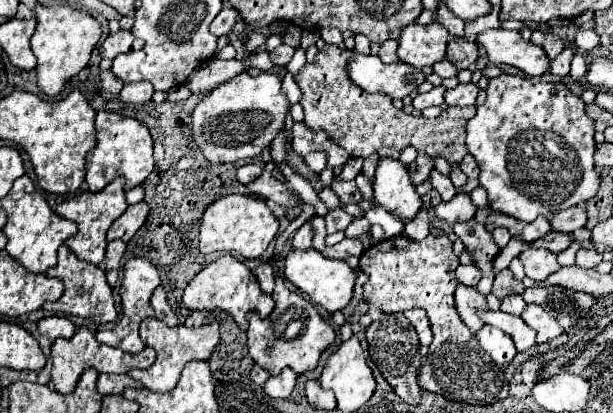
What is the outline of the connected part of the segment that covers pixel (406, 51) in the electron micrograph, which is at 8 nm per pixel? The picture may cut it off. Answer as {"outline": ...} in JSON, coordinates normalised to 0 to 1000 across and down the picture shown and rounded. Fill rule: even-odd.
{"outline":[[[713,51],[700,61],[670,56],[657,70],[651,90],[648,138],[680,167],[703,162],[713,148],[726,143],[729,90],[729,70],[723,70],[723,61],[716,61]]]}

